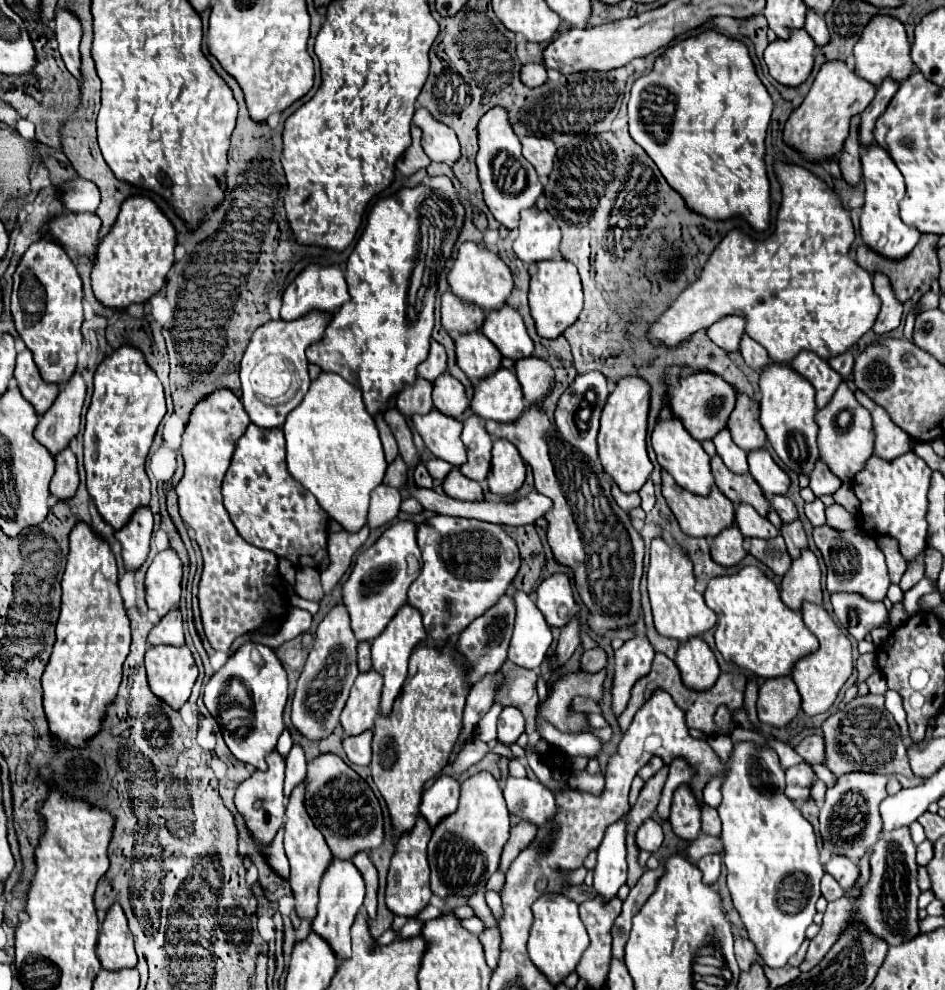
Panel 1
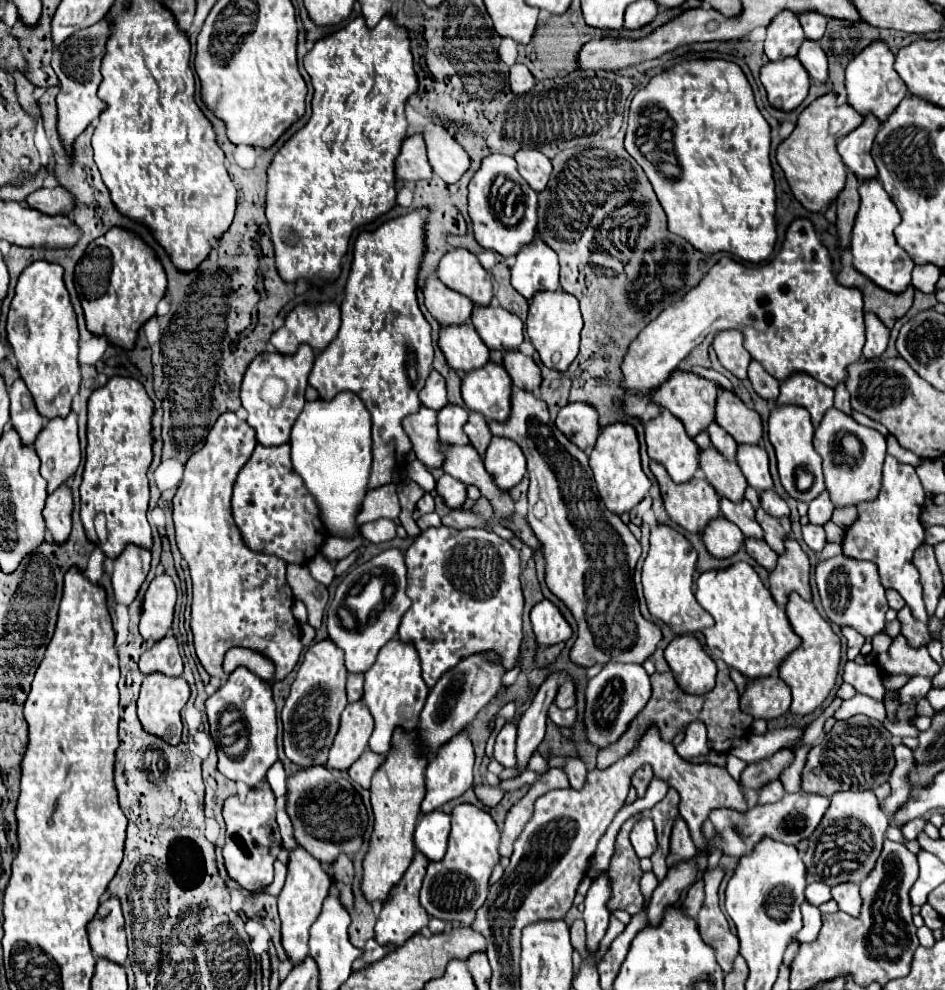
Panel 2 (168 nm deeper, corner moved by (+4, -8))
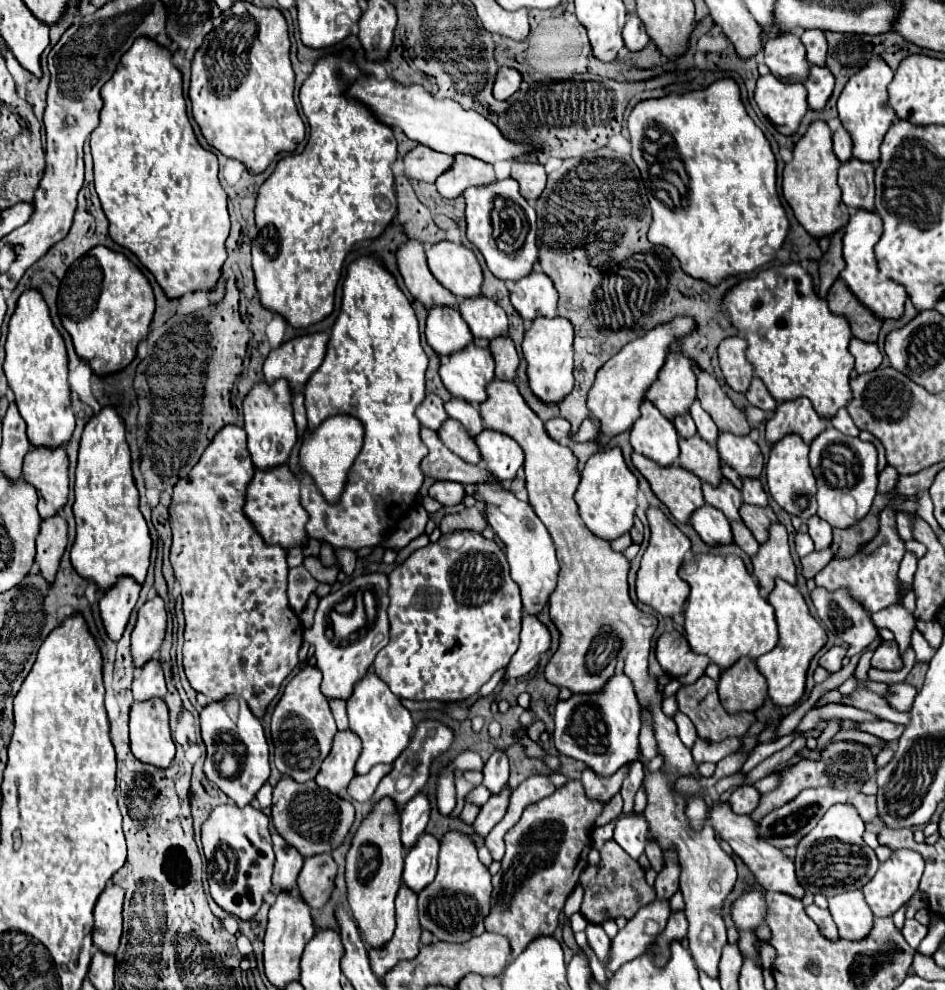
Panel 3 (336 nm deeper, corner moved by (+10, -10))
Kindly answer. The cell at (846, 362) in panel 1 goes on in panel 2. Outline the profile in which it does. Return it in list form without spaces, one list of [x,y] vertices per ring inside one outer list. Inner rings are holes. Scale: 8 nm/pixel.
[[[839,383],[839,387],[835,387],[835,407],[839,411],[849,413],[851,405],[849,405],[849,391],[845,389],[845,383]]]

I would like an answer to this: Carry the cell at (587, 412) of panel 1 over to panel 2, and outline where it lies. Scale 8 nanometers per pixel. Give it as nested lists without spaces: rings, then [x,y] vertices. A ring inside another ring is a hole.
[[[567,403],[555,419],[557,429],[579,449],[593,447],[599,435],[599,413],[591,403]]]

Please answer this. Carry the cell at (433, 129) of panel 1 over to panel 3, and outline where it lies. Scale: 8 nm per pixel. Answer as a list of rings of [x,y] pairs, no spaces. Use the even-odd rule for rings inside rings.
[[[457,155],[453,169],[449,169],[447,173],[443,173],[435,185],[437,191],[447,197],[447,199],[455,199],[459,195],[463,195],[463,191],[467,187],[481,187],[481,185],[491,185],[493,181],[497,181],[493,165],[483,163],[475,157],[467,157],[467,155]]]

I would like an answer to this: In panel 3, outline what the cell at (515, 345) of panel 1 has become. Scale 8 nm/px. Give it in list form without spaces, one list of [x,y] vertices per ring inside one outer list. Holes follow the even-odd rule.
[[[485,295],[463,299],[459,303],[459,313],[467,321],[473,337],[495,339],[499,335],[507,335],[505,311]]]

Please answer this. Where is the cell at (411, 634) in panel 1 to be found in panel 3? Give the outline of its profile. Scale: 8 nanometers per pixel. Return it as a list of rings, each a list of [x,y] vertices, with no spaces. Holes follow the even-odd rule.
[[[373,669],[367,673],[365,679],[361,679],[353,695],[347,701],[347,715],[349,715],[349,729],[361,739],[363,749],[355,765],[355,775],[365,775],[373,765],[379,763],[393,763],[409,745],[413,721],[409,711],[399,703],[399,699],[389,691],[389,687],[373,673]]]

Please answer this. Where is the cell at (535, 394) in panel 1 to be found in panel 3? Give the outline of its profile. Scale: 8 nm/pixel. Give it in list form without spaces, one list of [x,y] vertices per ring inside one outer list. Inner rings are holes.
[[[497,337],[489,345],[493,359],[495,359],[495,377],[513,381],[519,365],[519,355],[515,351],[515,345],[509,337]]]

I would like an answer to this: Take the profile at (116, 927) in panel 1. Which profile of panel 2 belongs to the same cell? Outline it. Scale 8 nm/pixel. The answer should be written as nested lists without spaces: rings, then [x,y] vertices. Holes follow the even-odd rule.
[[[109,897],[99,905],[99,911],[87,925],[87,931],[91,949],[97,957],[111,959],[119,965],[127,961],[127,937],[117,897]]]

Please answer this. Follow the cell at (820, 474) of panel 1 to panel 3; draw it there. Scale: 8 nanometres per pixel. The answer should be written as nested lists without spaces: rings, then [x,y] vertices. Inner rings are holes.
[[[817,515],[811,517],[811,519],[807,521],[807,525],[809,525],[809,535],[811,535],[813,543],[815,543],[815,551],[827,549],[827,547],[831,545],[831,539],[833,539],[833,535],[831,535],[831,525],[829,525],[827,521],[821,521]]]

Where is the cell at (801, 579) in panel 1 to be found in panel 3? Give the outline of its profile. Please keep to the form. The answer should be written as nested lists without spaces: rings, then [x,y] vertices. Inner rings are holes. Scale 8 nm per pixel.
[[[773,523],[769,527],[769,539],[759,547],[751,563],[753,563],[753,575],[757,577],[765,593],[773,589],[775,577],[781,577],[787,583],[795,585],[795,565],[789,553],[787,531],[783,523]]]

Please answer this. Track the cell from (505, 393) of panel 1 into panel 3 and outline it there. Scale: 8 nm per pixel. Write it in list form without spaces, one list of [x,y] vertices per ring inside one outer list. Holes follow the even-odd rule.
[[[467,345],[459,353],[443,359],[439,375],[451,395],[461,397],[475,407],[487,399],[487,385],[495,379],[495,363],[489,349]]]

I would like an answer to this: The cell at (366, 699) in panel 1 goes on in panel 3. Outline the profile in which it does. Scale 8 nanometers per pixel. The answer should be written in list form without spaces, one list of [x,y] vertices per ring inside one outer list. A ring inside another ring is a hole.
[[[341,731],[335,735],[333,749],[323,761],[321,771],[315,777],[315,783],[321,789],[327,789],[333,795],[339,795],[347,789],[349,781],[355,777],[353,767],[361,753],[361,741],[351,731]]]

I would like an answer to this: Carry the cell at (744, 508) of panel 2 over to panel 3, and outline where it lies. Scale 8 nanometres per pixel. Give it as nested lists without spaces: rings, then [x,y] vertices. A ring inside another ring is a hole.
[[[721,479],[717,487],[703,483],[703,497],[705,497],[705,503],[721,509],[727,519],[739,521],[739,507],[743,505],[743,501],[741,501],[739,489],[733,487],[729,479]]]

